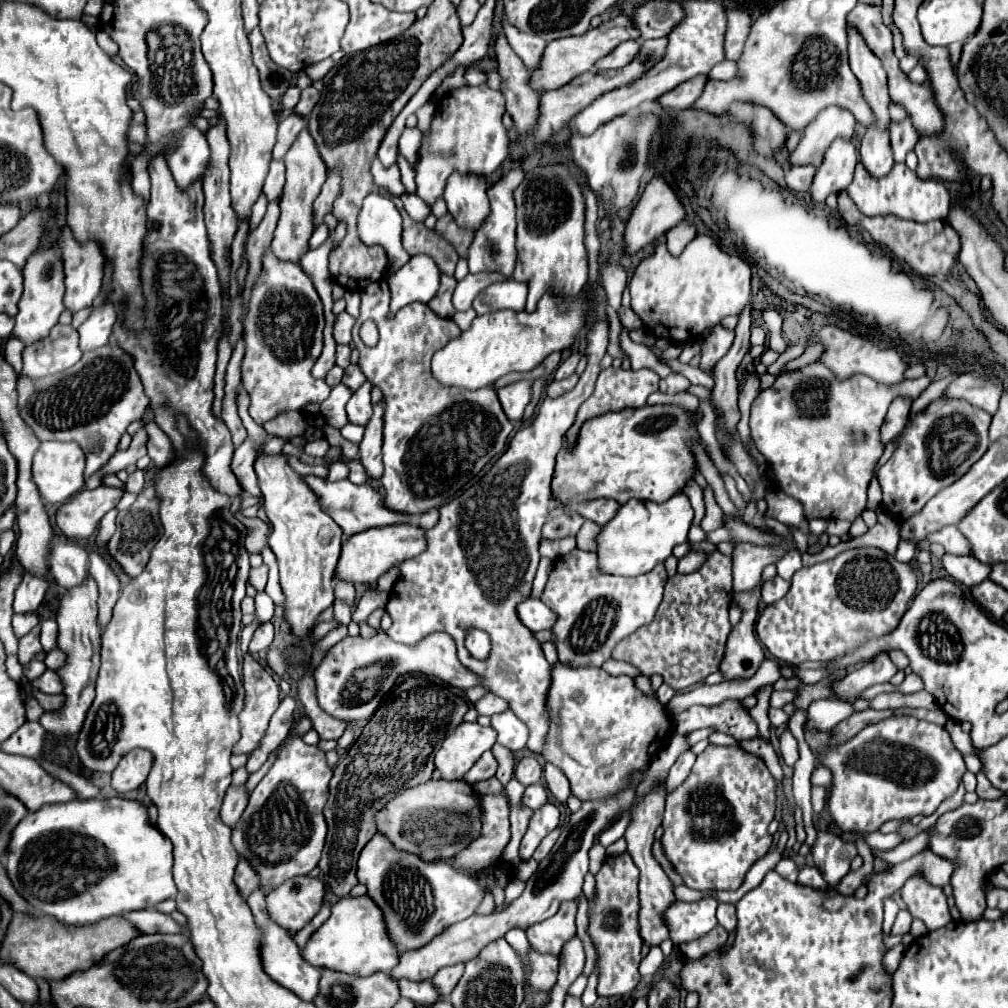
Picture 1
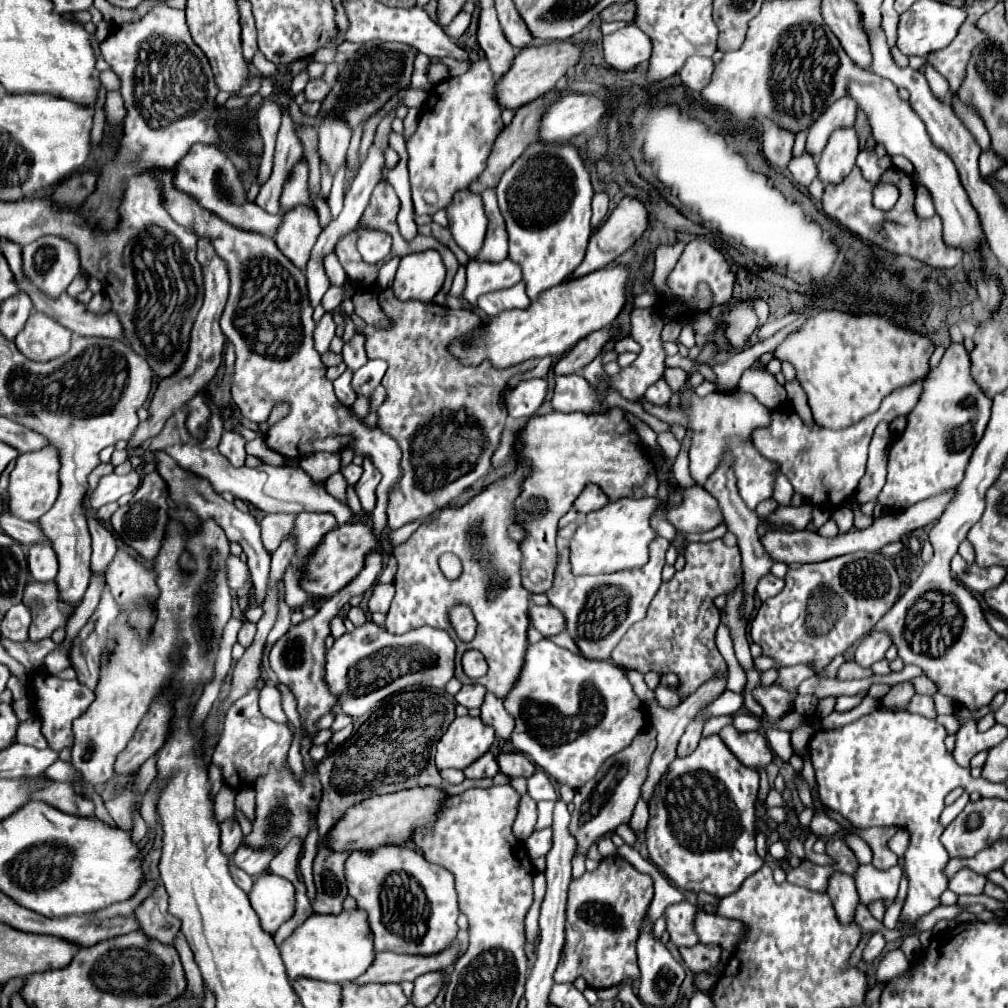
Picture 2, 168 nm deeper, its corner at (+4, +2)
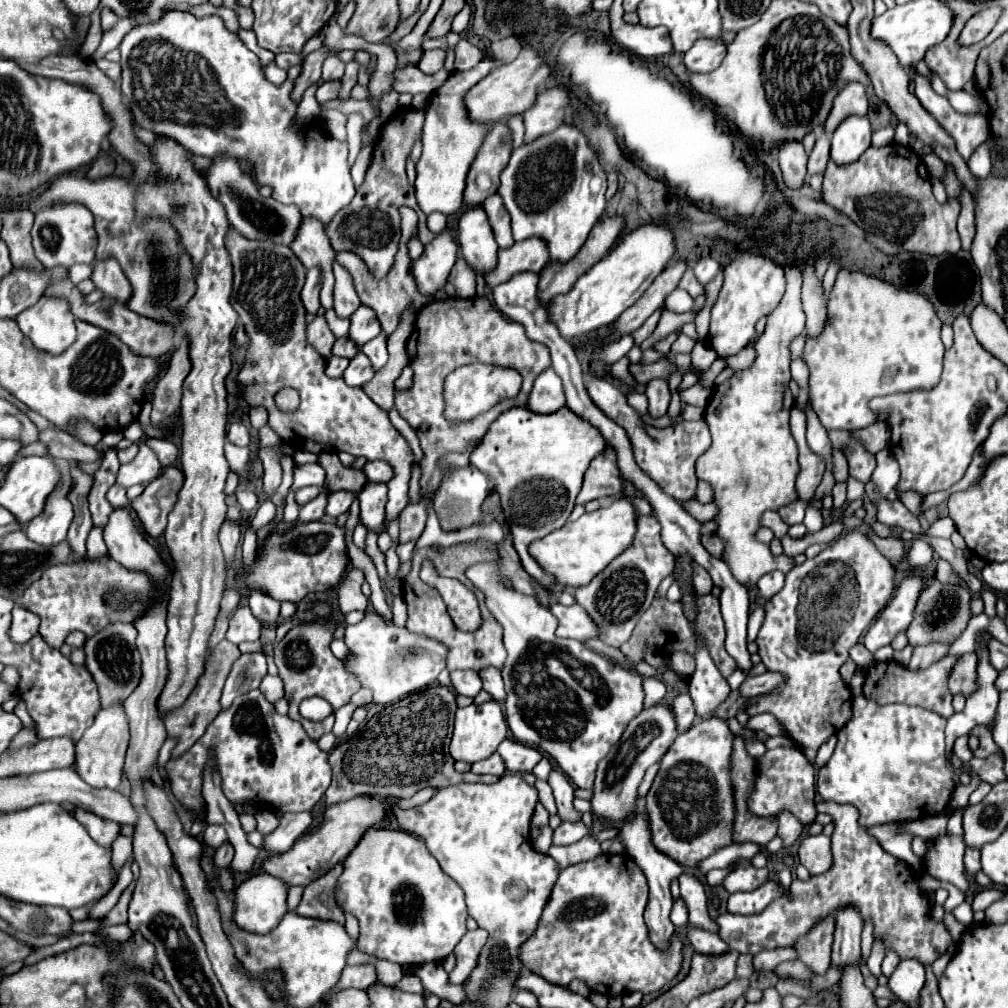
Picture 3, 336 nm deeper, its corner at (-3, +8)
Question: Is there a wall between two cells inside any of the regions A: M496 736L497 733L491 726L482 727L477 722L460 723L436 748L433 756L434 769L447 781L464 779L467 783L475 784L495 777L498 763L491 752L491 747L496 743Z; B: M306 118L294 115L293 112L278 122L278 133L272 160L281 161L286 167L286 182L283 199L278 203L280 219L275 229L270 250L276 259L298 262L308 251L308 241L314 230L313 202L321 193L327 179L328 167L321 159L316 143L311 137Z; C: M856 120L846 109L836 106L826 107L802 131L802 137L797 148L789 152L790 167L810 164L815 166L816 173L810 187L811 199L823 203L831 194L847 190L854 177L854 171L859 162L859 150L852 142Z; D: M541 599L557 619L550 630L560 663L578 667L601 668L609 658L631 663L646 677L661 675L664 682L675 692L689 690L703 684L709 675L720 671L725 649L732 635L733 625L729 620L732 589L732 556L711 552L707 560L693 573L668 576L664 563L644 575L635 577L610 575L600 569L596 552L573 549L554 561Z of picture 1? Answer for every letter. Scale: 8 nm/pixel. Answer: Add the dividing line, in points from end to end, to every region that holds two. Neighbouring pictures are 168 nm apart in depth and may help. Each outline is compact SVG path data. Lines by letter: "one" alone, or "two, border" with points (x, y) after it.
A: two, border (490, 750), (487, 750), (466, 771), (463, 776), (464, 778)
B: two, border (305, 128), (298, 133), (284, 154), (283, 159)
C: two, border (850, 140), (838, 137), (828, 147), (817, 168)
D: two, border (668, 576), (663, 587), (660, 602), (652, 619), (626, 635), (612, 649), (611, 657)

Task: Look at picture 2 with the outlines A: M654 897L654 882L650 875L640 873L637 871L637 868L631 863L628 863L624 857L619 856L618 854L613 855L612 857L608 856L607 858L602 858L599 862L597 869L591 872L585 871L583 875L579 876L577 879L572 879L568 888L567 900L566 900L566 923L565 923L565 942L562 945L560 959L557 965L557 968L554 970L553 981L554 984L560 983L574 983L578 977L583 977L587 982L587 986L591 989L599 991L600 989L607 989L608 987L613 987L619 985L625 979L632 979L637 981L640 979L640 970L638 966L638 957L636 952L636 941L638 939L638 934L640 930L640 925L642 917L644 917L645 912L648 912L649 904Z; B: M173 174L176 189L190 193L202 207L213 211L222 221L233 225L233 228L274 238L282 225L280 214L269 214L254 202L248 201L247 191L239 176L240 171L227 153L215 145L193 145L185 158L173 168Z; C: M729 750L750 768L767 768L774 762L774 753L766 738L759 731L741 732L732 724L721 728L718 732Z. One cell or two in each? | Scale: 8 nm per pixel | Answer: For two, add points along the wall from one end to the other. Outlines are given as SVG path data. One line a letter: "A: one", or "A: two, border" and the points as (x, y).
A: one
B: one
C: one

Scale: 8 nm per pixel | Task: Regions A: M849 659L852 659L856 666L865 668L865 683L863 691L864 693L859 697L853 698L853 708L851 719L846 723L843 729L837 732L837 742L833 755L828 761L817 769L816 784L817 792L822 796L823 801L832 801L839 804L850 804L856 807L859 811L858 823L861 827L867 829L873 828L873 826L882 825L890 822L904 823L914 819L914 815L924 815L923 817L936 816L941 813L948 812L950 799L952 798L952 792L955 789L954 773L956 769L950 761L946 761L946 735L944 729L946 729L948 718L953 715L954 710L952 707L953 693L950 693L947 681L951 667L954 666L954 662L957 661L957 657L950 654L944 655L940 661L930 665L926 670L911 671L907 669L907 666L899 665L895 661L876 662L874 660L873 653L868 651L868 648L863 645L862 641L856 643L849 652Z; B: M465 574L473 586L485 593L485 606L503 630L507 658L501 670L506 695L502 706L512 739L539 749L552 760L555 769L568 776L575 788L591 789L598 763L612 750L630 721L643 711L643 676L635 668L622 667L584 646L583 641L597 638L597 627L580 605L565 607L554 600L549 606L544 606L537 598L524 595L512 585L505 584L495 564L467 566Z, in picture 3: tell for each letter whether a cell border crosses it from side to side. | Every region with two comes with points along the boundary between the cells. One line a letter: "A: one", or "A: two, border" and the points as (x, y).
A: two, border (863, 693), (879, 704), (899, 702), (923, 706), (946, 720)
B: two, border (549, 606), (548, 609), (557, 621), (554, 632), (561, 637), (569, 637), (582, 642)

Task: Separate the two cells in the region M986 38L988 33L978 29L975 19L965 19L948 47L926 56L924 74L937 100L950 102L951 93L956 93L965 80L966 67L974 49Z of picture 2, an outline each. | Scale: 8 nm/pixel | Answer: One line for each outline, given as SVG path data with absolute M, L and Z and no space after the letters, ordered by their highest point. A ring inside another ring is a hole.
M965 19L957 31L957 36L948 47L926 56L930 65L950 84L950 92L956 93L965 80L966 67L972 53L988 38L988 33L979 30L975 19Z
M926 62L924 67L925 78L929 82L929 87L931 92L933 92L933 96L935 96L937 100L949 103L951 96L950 84L929 62Z

